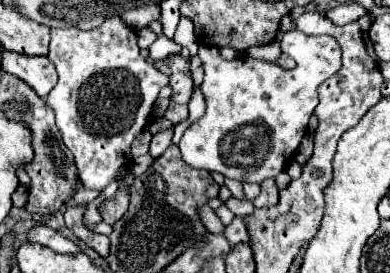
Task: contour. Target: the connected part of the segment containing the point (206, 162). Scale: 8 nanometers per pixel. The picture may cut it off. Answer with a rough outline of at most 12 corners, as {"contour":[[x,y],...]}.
{"contour":[[296,29],[294,70],[200,46],[206,114],[188,166],[260,184],[296,154],[340,70]]}

